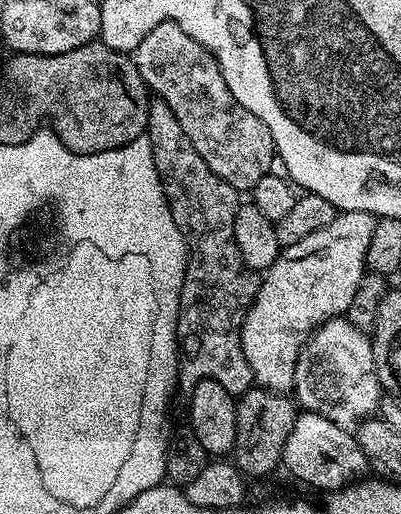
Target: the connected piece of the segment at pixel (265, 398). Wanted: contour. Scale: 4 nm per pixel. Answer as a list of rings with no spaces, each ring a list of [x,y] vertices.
[[[253,386],[238,397],[235,405],[236,434],[233,449],[233,463],[244,477],[263,476],[276,467],[280,467],[285,438],[297,415],[297,404],[290,395],[281,392],[269,392],[265,388]]]

